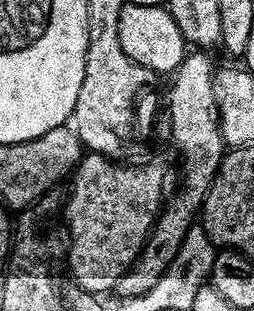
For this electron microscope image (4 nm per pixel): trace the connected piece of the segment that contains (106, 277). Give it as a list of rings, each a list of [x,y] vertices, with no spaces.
[[[88,152],[79,158],[78,165],[70,174],[71,195],[65,201],[65,217],[67,213],[67,233],[71,236],[71,246],[67,249],[67,261],[71,264],[70,280],[85,291],[96,295],[110,294],[115,288],[117,279],[130,269],[132,263],[139,258],[147,235],[159,216],[165,201],[163,193],[163,169],[159,165],[143,165],[144,163],[120,163],[102,157],[99,153]]]

